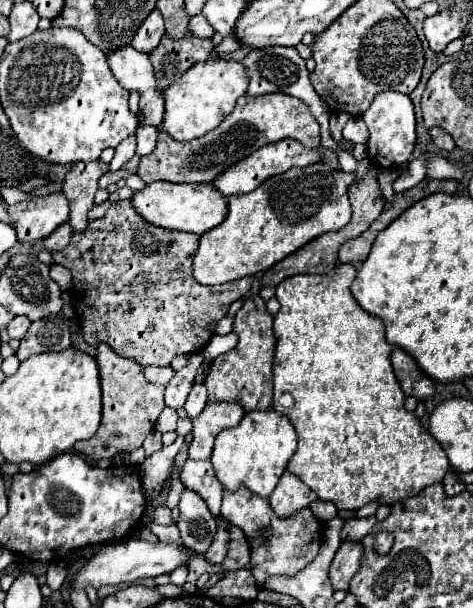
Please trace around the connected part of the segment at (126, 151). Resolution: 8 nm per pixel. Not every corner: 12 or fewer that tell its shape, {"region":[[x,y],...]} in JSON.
{"region":[[135,134],[115,148],[111,170],[119,170],[135,156]]}

